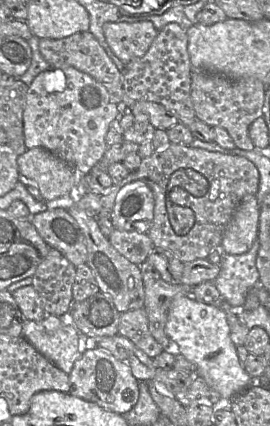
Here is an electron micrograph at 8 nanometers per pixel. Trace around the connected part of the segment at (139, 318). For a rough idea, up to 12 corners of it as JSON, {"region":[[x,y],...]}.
{"region":[[144,307],[121,313],[118,334],[152,359],[164,351]]}

